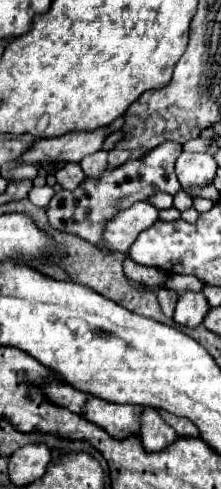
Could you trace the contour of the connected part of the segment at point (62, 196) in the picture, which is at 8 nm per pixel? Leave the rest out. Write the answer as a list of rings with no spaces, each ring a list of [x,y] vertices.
[[[168,141],[158,145],[156,149],[152,149],[150,153],[146,153],[146,157],[138,161],[128,161],[114,171],[106,169],[100,179],[86,179],[74,191],[64,191],[64,189],[58,191],[46,207],[46,215],[52,229],[72,233],[94,245],[100,245],[104,225],[112,215],[132,207],[136,201],[142,201],[154,195],[156,191],[166,191],[170,195],[176,195],[182,189],[174,173],[174,163],[180,153],[182,153],[182,145]]]

